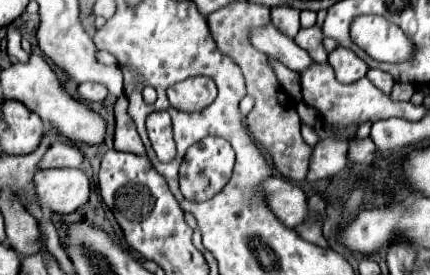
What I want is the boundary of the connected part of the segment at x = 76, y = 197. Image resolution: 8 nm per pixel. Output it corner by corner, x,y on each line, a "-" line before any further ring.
41,169
39,175
35,175
35,187
39,187
39,199
43,199
41,205
55,213
73,213
89,201
91,193
89,177
81,169

